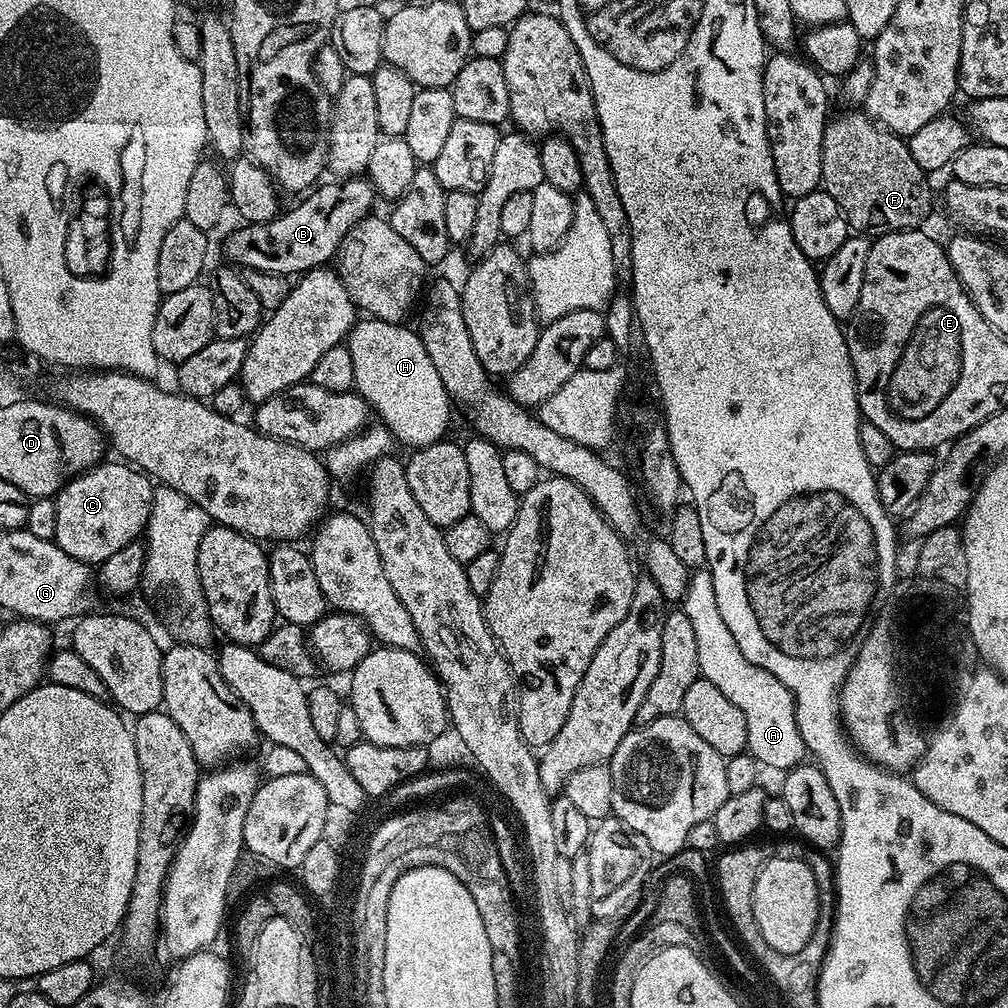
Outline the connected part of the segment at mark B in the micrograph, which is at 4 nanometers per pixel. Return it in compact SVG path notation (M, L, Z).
M344 178L336 183L340 184L321 183L319 186L313 187L301 199L305 200L297 208L292 208L289 212L281 211L272 220L268 220L264 224L245 223L240 226L244 228L230 233L224 240L224 256L228 259L225 261L229 265L239 266L244 270L253 268L289 278L312 271L313 268L327 265L330 262L328 260L330 258L332 260L341 251L341 245L352 228L373 211L371 210L372 203L377 203L378 200L376 189L368 183L367 179Z

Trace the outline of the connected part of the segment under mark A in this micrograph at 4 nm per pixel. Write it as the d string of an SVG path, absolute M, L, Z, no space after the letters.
M707 567L695 569L689 575L682 610L686 618L690 618L690 626L694 626L701 677L714 682L714 686L718 686L718 690L722 690L722 694L726 694L726 698L730 698L730 702L734 702L734 706L742 710L742 718L746 718L747 751L765 769L795 768L805 759L806 749L798 730L796 703L792 692L786 690L786 686L782 686L782 682L778 682L774 674L750 663L742 650L738 650L734 634L726 630L726 622L722 622L722 614L718 614L718 598L714 598L714 582Z

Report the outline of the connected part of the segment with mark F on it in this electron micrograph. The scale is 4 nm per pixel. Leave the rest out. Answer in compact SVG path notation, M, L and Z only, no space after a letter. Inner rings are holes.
M848 111L852 112L837 120L836 117L829 119L824 126L820 175L823 191L840 204L853 233L868 234L871 228L889 232L919 229L923 225L920 223L932 212L929 173L914 162L905 137L889 132L867 111Z

